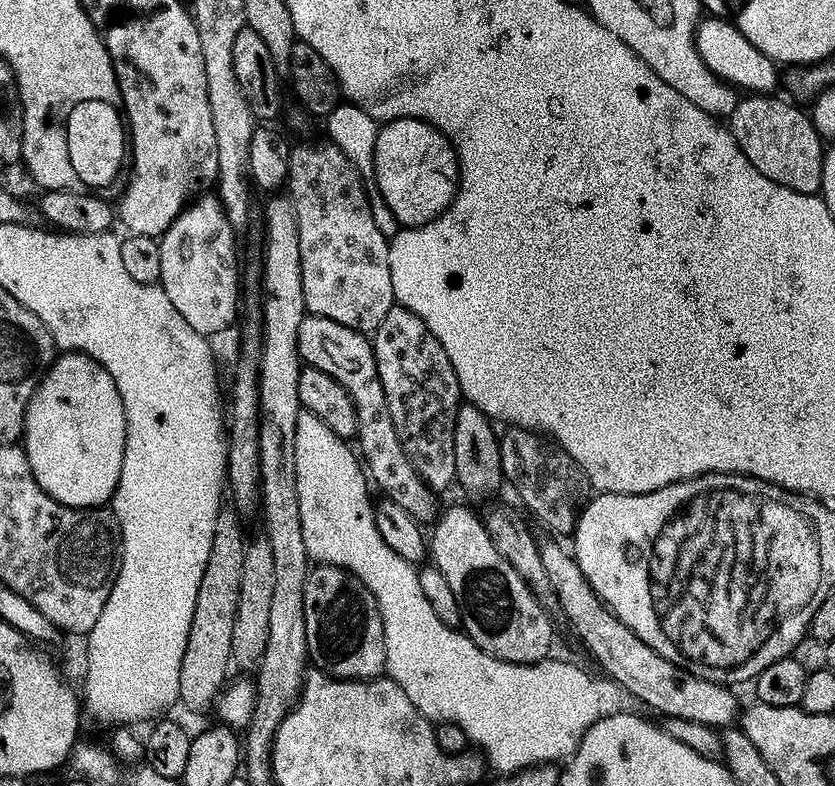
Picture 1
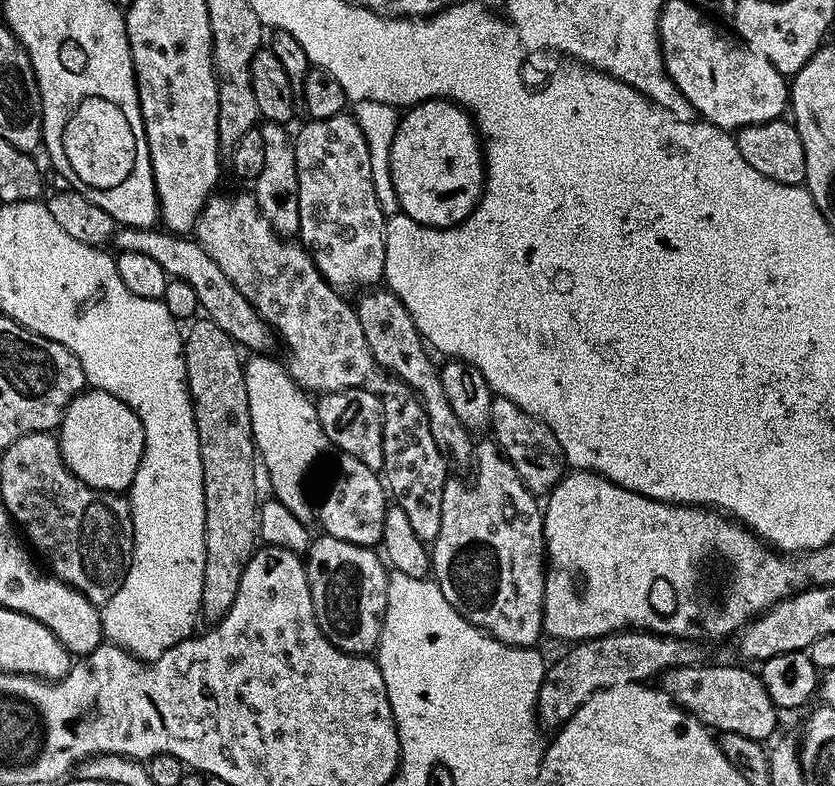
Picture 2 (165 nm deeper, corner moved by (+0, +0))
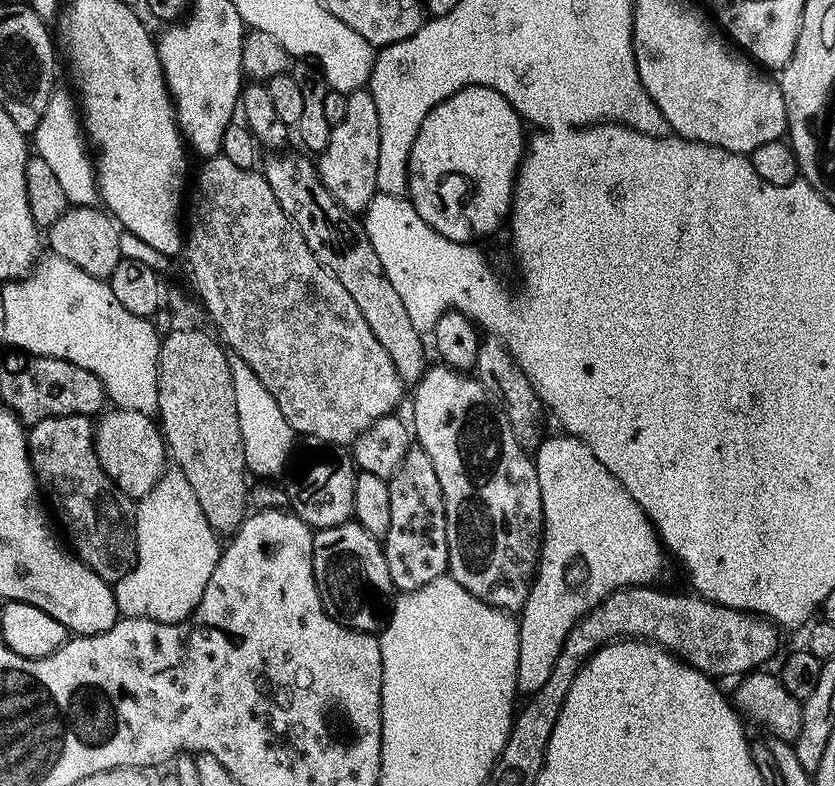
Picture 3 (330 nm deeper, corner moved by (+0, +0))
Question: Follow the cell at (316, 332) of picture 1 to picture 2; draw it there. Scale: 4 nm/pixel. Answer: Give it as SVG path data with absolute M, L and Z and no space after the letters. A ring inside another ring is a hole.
M121 227L115 231L112 244L120 252L138 252L149 256L162 266L167 277L180 279L189 284L197 296L201 311L209 320L218 324L221 330L229 334L241 349L253 348L250 350L256 354L268 354L273 351L272 327L256 313L250 302L246 302L246 298L242 298L242 294L239 294L234 284L226 278L226 274L222 273L218 264L202 250L194 238L170 233L160 228Z

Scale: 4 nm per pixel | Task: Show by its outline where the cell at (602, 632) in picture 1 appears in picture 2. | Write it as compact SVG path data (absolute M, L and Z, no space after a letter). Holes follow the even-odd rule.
M701 662L693 666L682 665L663 673L663 691L667 692L681 708L692 713L717 733L733 732L746 734L764 742L770 737L778 722L779 711L770 698L759 673L736 664L708 664Z

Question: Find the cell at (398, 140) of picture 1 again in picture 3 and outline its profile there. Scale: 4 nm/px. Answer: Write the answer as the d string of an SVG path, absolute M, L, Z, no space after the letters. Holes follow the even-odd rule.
M466 86L453 96L448 96L438 106L434 106L422 118L422 126L418 126L418 138L414 138L414 146L410 146L408 159L407 199L414 210L442 238L450 238L459 244L480 242L483 236L496 232L500 223L509 219L512 211L512 191L516 185L516 172L526 151L525 121L498 94L498 90L490 90L486 86Z

